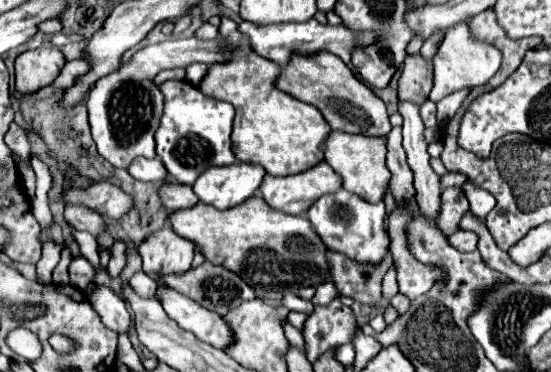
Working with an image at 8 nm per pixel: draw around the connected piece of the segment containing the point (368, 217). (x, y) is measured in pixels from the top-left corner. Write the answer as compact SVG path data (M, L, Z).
M340 188L336 194L326 194L318 198L306 212L306 218L312 222L314 230L320 234L328 250L336 250L360 264L378 266L384 260L384 256L380 256L380 246L386 246L386 254L390 250L390 236L384 224L386 206L382 202L370 204L360 196Z

